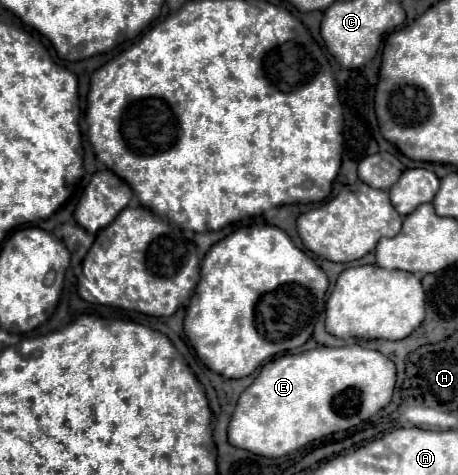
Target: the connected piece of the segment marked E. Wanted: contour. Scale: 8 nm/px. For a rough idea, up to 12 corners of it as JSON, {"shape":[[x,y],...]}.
{"shape":[[381,352],[280,354],[239,396],[229,442],[267,458],[391,400]]}

